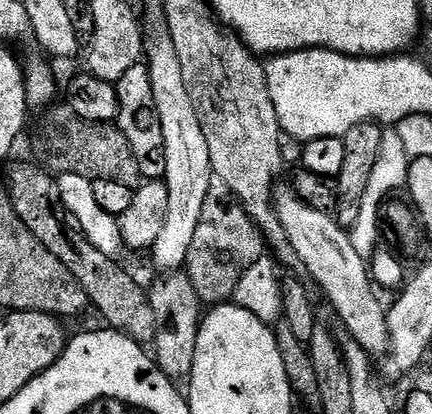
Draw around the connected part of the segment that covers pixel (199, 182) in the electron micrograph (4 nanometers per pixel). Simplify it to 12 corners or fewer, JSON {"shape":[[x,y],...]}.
{"shape":[[167,29],[145,39],[169,218],[149,255],[187,262],[213,172]]}

